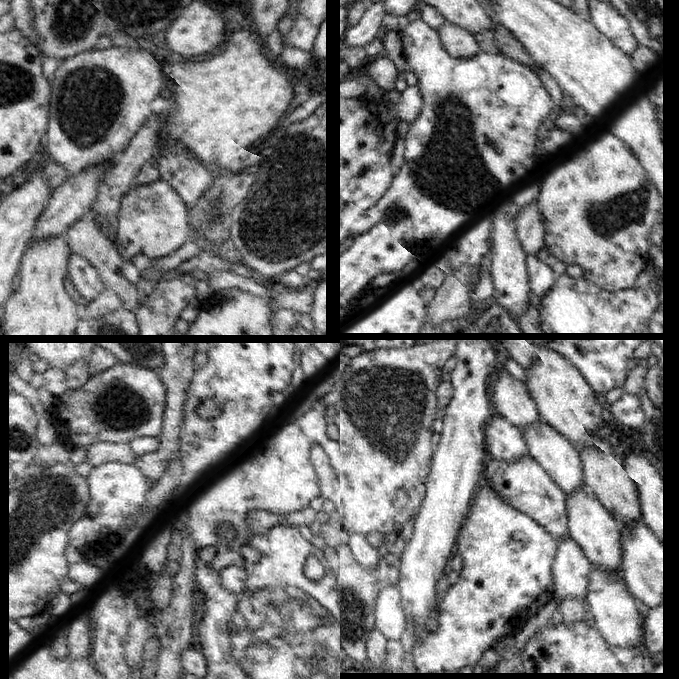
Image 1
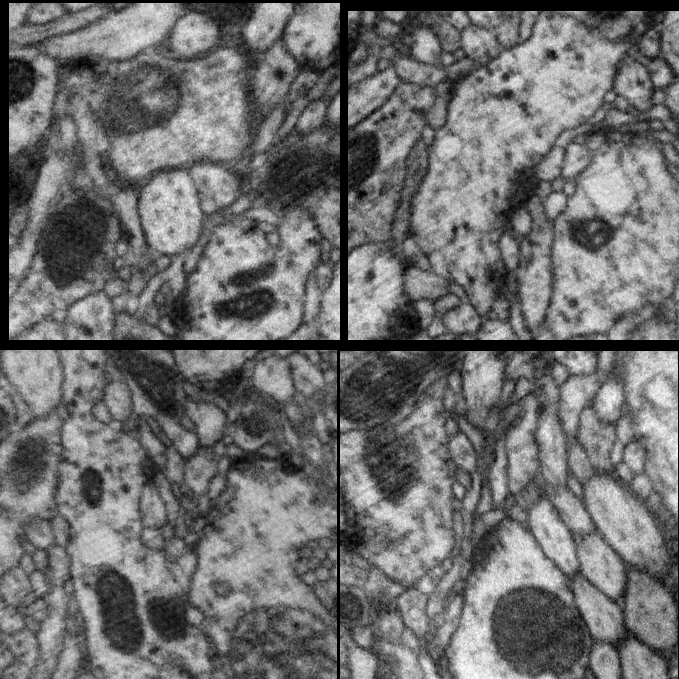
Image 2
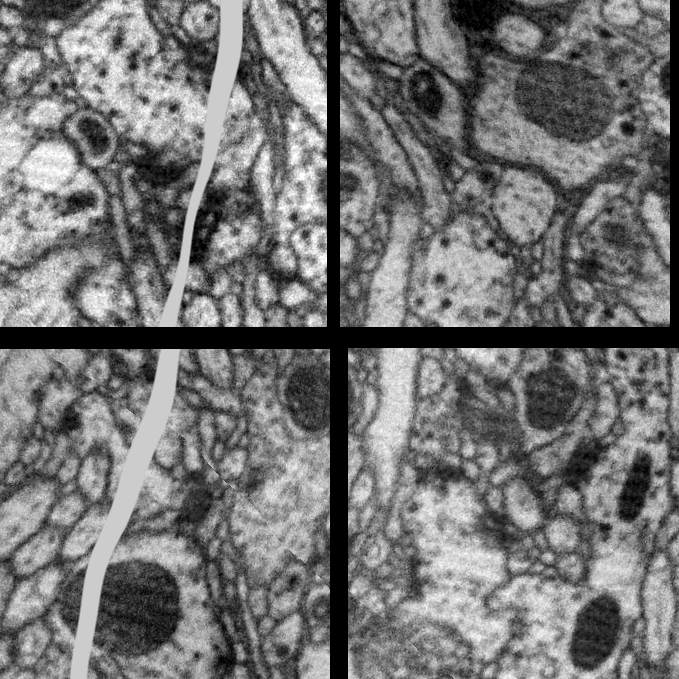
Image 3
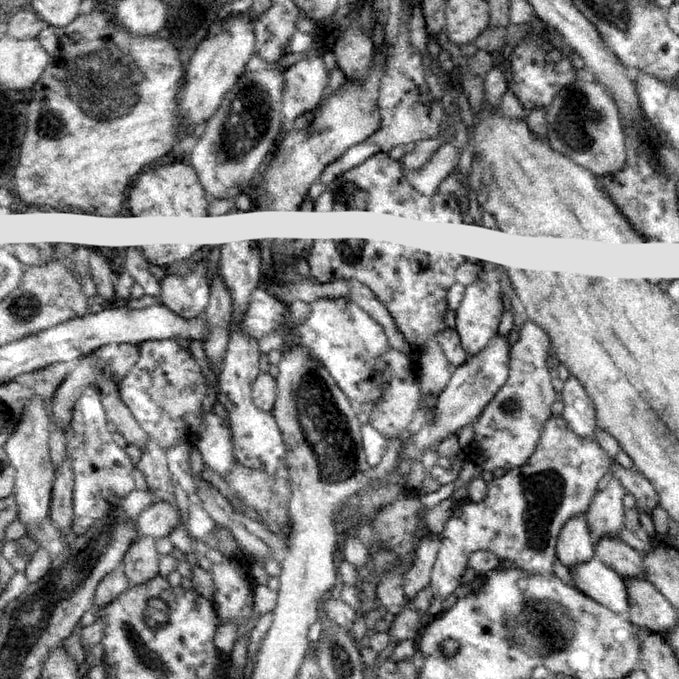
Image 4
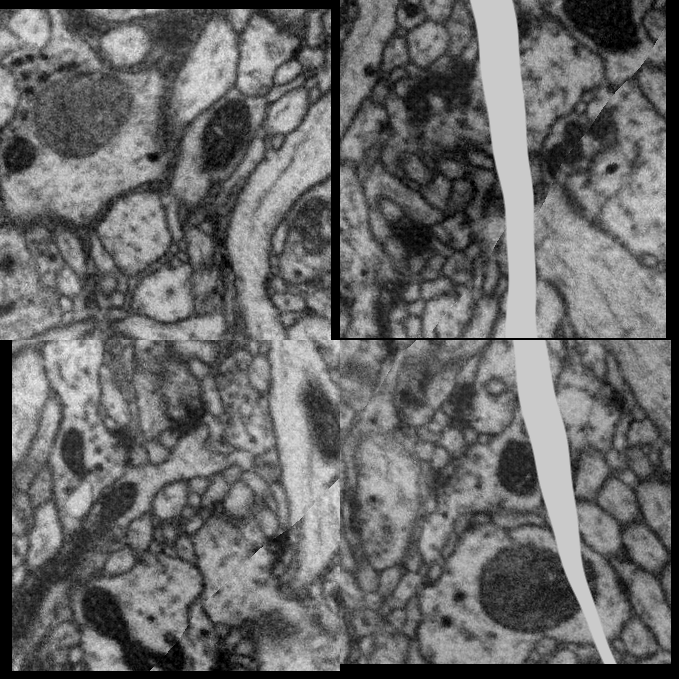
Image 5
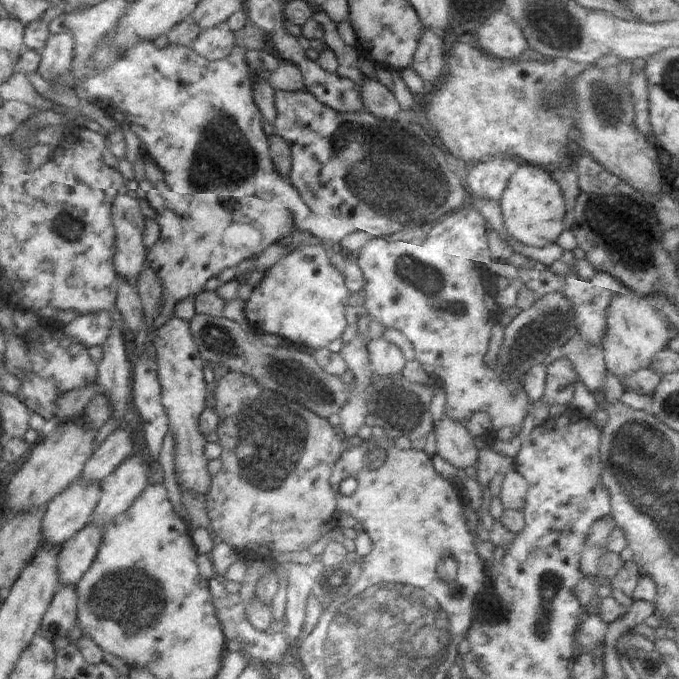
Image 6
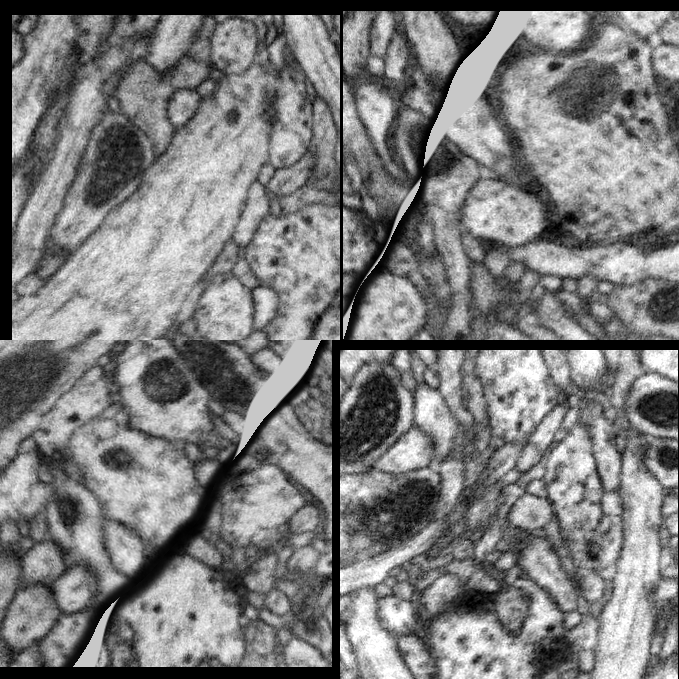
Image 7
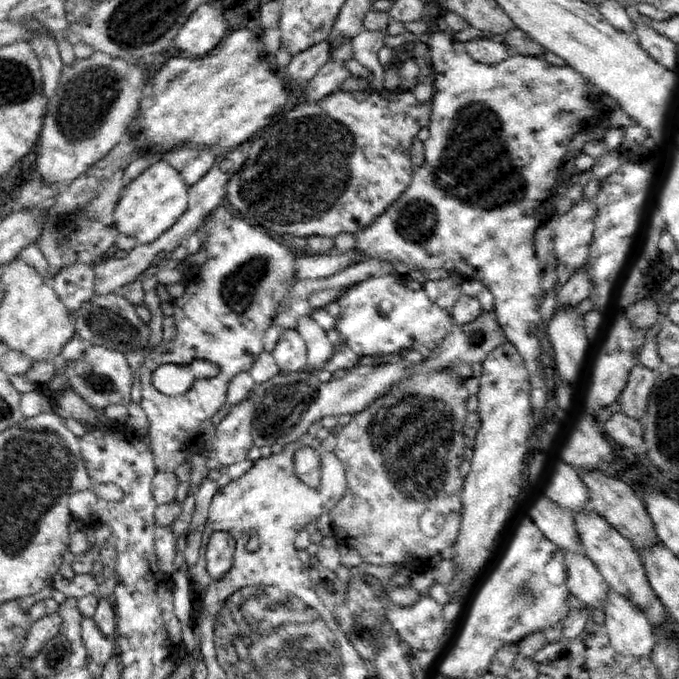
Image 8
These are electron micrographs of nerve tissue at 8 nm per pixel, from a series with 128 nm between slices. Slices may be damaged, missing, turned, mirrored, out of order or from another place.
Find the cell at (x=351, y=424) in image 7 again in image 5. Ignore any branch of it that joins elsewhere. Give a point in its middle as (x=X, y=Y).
(x=317, y=441)

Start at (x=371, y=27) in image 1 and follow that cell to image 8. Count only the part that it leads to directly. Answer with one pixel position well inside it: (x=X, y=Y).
(x=365, y=47)

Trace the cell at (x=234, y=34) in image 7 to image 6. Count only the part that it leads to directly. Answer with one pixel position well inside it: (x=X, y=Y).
(x=212, y=44)

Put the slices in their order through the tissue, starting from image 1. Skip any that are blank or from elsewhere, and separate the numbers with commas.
1, 8, 6, 2, 3, 5, 4, 7

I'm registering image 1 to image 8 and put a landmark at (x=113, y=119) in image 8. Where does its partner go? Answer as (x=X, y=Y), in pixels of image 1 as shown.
(x=114, y=125)

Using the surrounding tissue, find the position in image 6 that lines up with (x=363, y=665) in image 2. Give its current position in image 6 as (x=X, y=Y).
(x=318, y=649)

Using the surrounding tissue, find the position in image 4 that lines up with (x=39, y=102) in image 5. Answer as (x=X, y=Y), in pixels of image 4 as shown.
(x=70, y=71)

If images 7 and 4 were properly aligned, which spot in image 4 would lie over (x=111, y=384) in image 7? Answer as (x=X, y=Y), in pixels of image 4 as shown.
(x=552, y=408)

